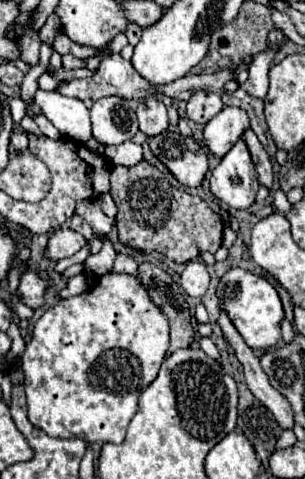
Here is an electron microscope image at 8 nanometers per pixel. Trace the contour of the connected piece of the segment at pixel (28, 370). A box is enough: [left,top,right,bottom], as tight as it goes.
[21,272,169,444]

